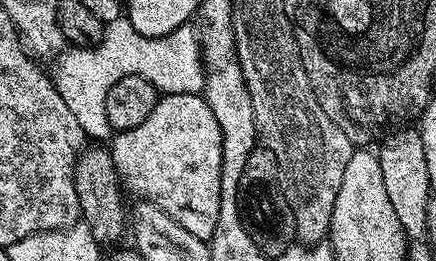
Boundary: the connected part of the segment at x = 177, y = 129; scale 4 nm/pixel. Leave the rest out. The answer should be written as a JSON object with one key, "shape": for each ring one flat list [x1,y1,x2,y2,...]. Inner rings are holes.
{"shape":[[164,94,157,101,153,113,137,129,118,132,110,140,109,150,113,165,119,170,120,180,128,192,155,203,175,216,177,225,189,229,193,237,210,240,213,229,217,229,217,213,221,209,221,125,213,117,207,100,198,95]]}

